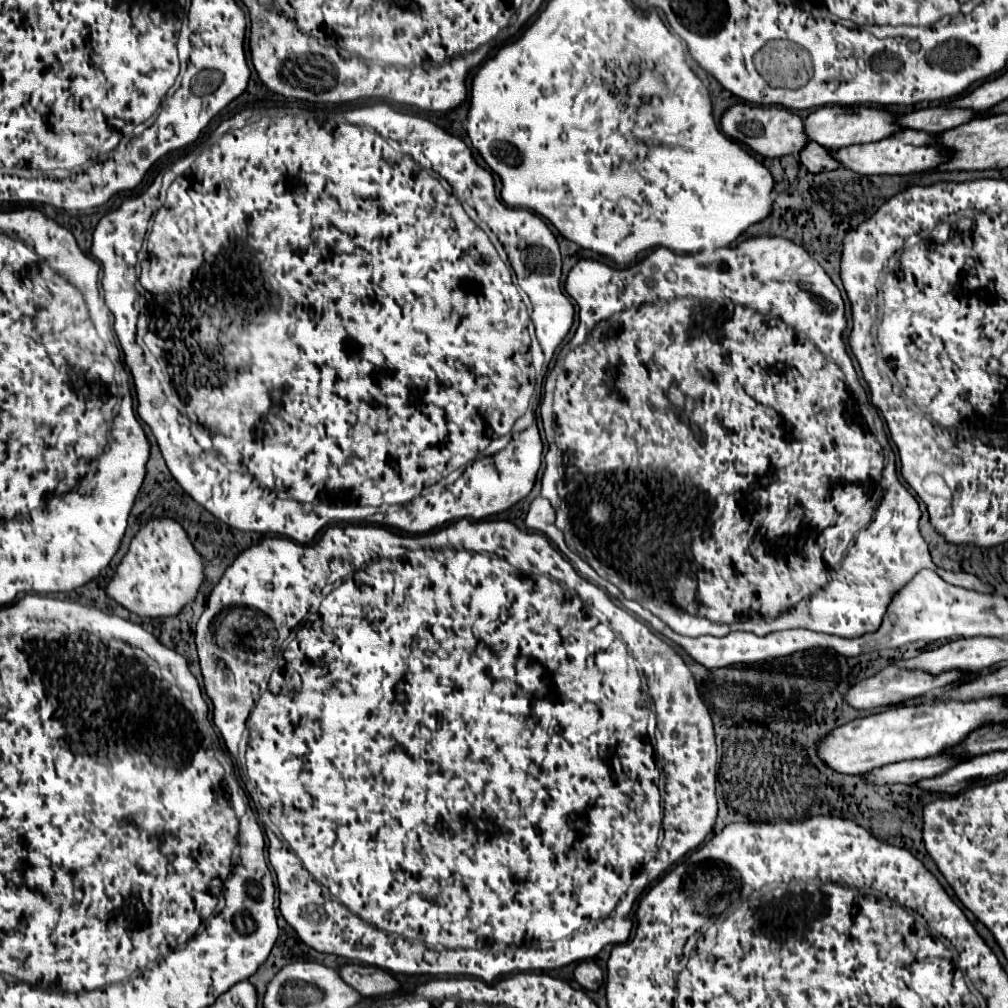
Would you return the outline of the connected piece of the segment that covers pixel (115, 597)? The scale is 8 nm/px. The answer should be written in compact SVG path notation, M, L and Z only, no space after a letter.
M170 517L150 519L132 539L112 579L106 583L106 597L130 613L148 619L176 617L192 603L204 581L204 559L190 541L184 527Z

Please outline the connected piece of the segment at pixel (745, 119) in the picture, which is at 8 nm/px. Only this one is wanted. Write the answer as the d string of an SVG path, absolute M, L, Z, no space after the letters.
M736 103L722 113L720 129L730 139L748 145L752 151L764 157L798 155L800 149L804 149L804 145L808 143L802 119L788 109L774 107L774 105L772 107L748 107L746 103Z

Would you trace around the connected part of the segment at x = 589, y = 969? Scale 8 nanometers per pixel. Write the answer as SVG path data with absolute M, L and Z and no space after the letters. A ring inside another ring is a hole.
M582 961L576 967L574 977L588 991L596 991L604 983L604 973L602 973L602 969L594 961Z

